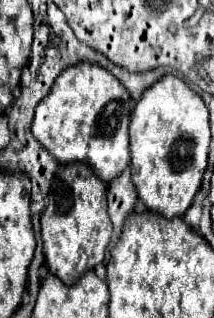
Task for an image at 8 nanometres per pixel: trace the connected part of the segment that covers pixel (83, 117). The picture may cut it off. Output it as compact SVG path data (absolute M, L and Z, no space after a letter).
M77 63L67 67L53 83L49 95L37 105L33 117L33 137L59 161L59 163L73 163L81 161L87 163L103 181L115 179L125 165L129 163L129 93L121 85L115 75L107 73L103 67L95 63Z

